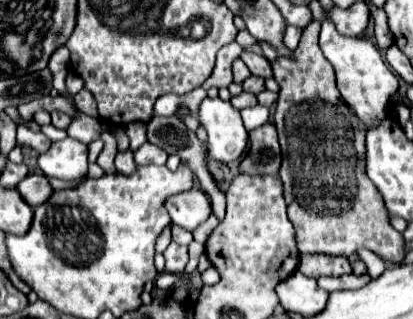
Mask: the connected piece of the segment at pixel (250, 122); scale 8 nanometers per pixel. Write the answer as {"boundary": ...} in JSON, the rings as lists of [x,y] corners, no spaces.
{"boundary":[[[262,105],[246,107],[240,111],[240,115],[242,115],[246,131],[252,131],[252,129],[256,129],[268,121],[268,107],[262,107]]]}

